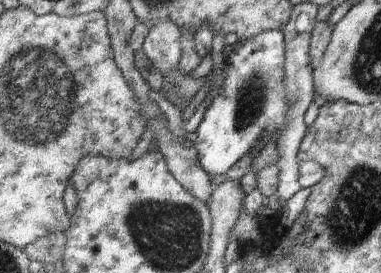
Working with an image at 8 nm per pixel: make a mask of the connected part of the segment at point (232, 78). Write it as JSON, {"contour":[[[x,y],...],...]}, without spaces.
{"contour":[[[268,30],[256,37],[241,39],[233,48],[232,53],[225,59],[225,79],[219,88],[220,93],[213,98],[192,136],[201,166],[211,176],[227,174],[251,148],[258,143],[265,145],[271,138],[277,138],[281,130],[285,130],[288,125],[290,103],[284,83],[284,35],[280,30]]]}

